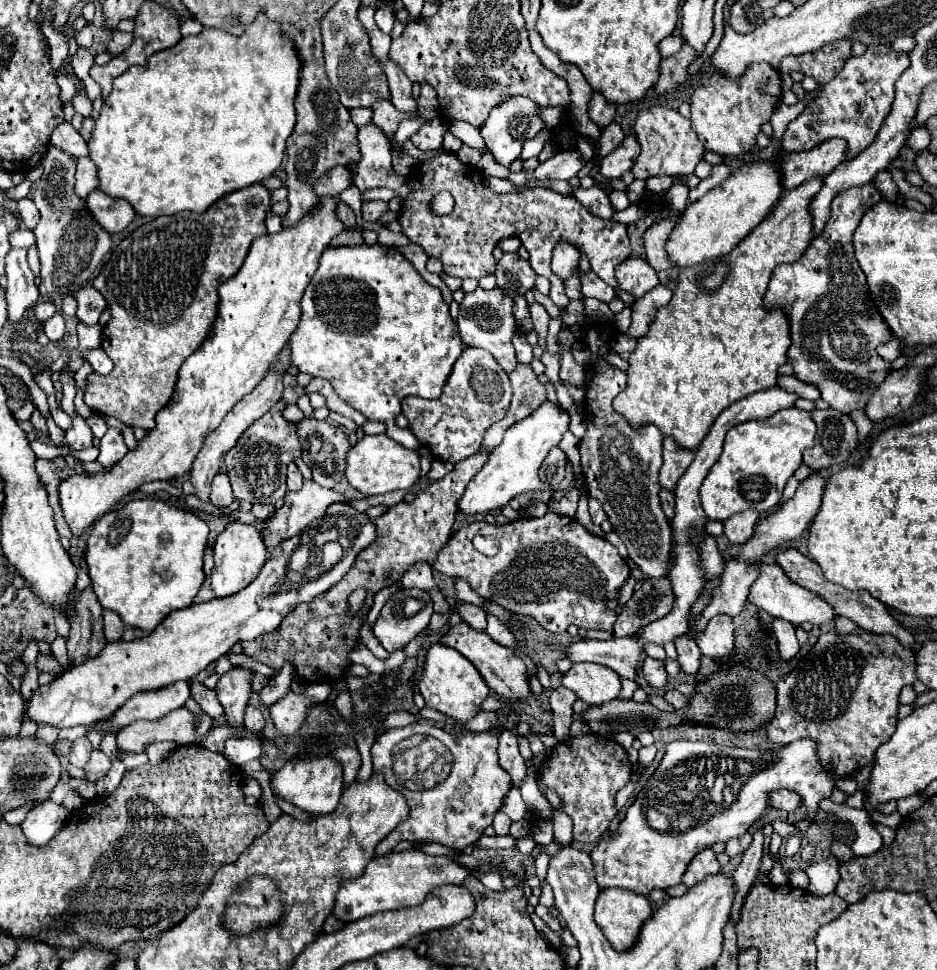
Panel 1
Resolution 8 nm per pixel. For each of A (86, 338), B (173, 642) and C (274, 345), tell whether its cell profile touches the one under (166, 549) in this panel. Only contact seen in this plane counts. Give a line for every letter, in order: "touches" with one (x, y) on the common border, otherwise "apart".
A: apart
B: touches (166, 615)
C: touches (98, 518)

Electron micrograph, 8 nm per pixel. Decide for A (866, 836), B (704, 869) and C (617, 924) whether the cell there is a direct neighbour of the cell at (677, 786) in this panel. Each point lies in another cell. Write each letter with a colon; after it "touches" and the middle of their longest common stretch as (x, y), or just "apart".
A: touches (820, 802)
B: touches (691, 862)
C: touches (626, 890)

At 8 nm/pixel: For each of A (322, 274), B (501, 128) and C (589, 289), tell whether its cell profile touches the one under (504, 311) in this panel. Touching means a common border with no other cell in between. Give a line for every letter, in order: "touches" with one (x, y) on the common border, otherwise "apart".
A: touches (458, 333)
B: apart
C: apart

